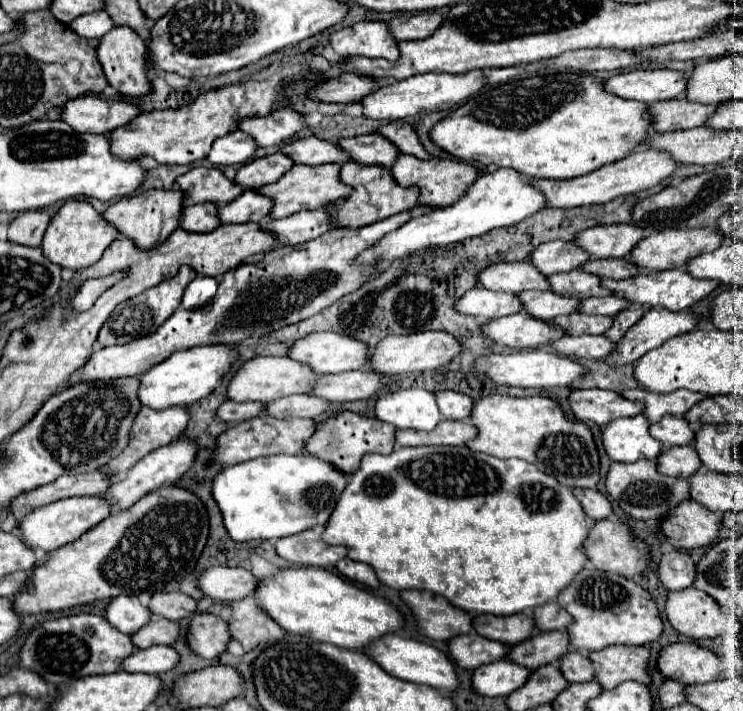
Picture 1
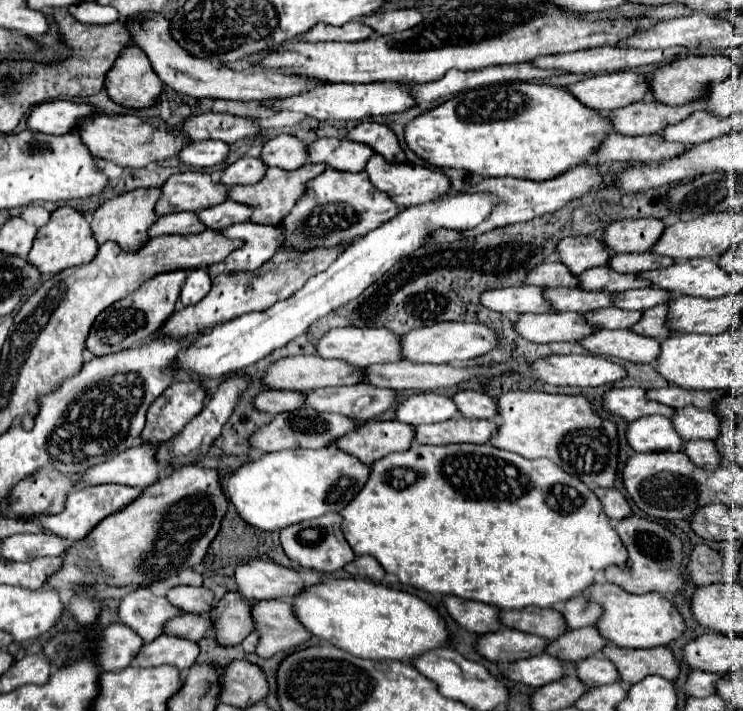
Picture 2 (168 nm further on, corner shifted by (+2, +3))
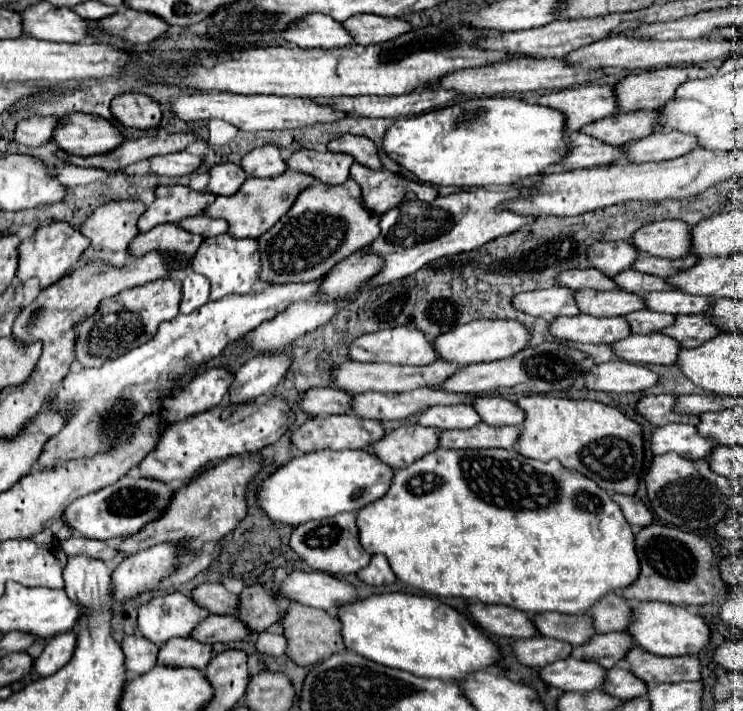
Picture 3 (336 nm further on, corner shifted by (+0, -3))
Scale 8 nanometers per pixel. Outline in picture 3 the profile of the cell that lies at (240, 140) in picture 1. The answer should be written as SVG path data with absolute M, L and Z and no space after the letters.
M182 150L166 156L154 156L150 160L150 170L158 176L184 176L198 172L200 164L202 164L202 156Z

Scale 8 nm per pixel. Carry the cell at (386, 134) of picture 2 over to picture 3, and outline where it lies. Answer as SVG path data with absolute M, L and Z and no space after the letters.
M344 134L340 138L334 138L328 144L330 152L344 152L354 156L356 162L372 168L372 170L382 170L382 162L378 156L376 144L368 136L354 136L354 134Z

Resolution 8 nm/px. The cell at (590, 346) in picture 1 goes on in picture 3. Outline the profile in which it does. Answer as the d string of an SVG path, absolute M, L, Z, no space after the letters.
M658 332L648 336L630 334L628 338L614 342L610 348L620 360L643 365L674 365L680 352L680 344L676 340Z

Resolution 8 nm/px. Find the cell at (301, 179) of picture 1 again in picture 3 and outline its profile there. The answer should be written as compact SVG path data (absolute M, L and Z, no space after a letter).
M286 170L282 176L276 178L248 178L236 194L216 196L216 200L206 208L206 214L212 218L228 220L228 232L236 238L260 238L288 212L288 208L292 208L298 194L314 182L316 178L296 170Z

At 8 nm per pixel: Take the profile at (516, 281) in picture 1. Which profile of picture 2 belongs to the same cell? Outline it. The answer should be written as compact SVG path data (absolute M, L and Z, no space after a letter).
M544 262L530 270L530 274L524 280L526 285L540 286L542 288L558 288L558 286L578 286L580 280L570 274L568 266L564 264L550 264Z

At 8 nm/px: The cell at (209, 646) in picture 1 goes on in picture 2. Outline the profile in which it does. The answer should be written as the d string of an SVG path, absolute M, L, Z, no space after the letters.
M228 592L210 612L214 618L216 640L222 646L236 646L240 644L252 630L252 602L246 600L240 592Z

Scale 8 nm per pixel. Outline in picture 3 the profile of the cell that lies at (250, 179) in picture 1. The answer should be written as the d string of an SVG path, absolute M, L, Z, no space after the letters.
M218 164L214 168L210 168L210 184L208 184L208 192L216 194L216 196L228 196L228 194L236 194L238 188L244 184L246 180L246 172L240 168L240 164Z

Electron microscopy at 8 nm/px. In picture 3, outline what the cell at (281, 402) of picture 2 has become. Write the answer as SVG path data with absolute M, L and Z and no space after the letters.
M312 388L302 394L298 406L302 412L310 416L326 416L326 414L348 414L350 394L340 392L336 388Z

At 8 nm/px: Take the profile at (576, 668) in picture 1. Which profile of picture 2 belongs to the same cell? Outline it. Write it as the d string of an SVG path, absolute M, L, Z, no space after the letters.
M590 656L590 658L582 660L582 662L578 662L576 664L576 674L590 688L620 682L620 674L618 674L616 666L608 658L604 658L604 656Z

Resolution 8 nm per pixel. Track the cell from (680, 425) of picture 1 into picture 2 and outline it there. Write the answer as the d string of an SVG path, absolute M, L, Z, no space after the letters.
M686 406L676 410L674 428L678 434L688 440L718 440L722 418L714 410L702 410L696 406Z

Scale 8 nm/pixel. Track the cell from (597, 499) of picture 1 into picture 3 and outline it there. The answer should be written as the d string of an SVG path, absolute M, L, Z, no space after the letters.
M614 494L612 498L616 498L616 504L620 506L620 510L624 512L624 518L628 520L628 524L632 528L642 528L652 524L652 514L646 508L646 504L642 500L638 500L636 496L626 496L626 494Z

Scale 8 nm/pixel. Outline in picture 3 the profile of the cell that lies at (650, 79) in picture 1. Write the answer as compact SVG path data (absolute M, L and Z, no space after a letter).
M586 84L544 94L538 104L556 108L566 116L566 132L578 132L582 126L618 114L618 100L612 86Z

